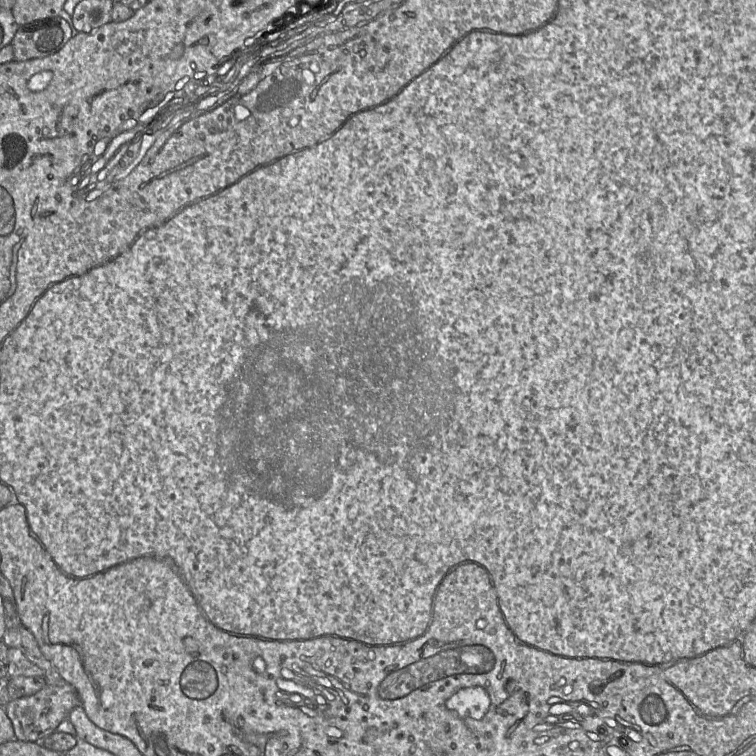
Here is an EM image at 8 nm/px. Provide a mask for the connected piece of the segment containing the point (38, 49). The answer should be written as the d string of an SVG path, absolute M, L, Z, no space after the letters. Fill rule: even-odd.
M61 16L32 21L20 26L10 43L14 61L51 55L59 51L71 38L71 28Z

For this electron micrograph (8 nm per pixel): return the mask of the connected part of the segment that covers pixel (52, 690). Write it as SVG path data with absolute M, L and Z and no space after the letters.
M67 683L63 686L47 684L33 695L10 700L4 708L12 723L17 740L41 742L41 740L55 732L60 722L66 719L69 713L78 705L80 705L80 699L77 691Z

